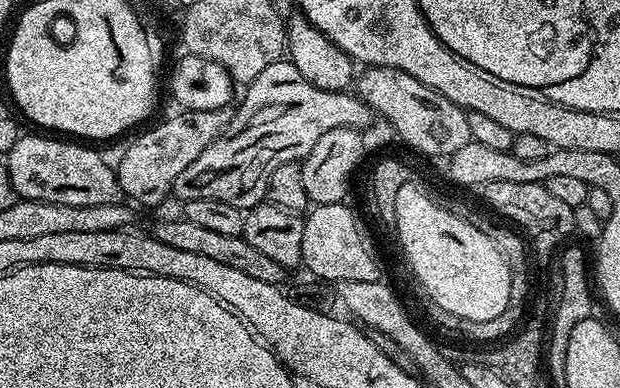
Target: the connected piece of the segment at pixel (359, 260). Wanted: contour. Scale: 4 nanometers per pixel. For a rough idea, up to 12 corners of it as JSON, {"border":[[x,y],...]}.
{"border":[[350,203],[317,204],[301,234],[319,282],[373,282],[379,260]]}

